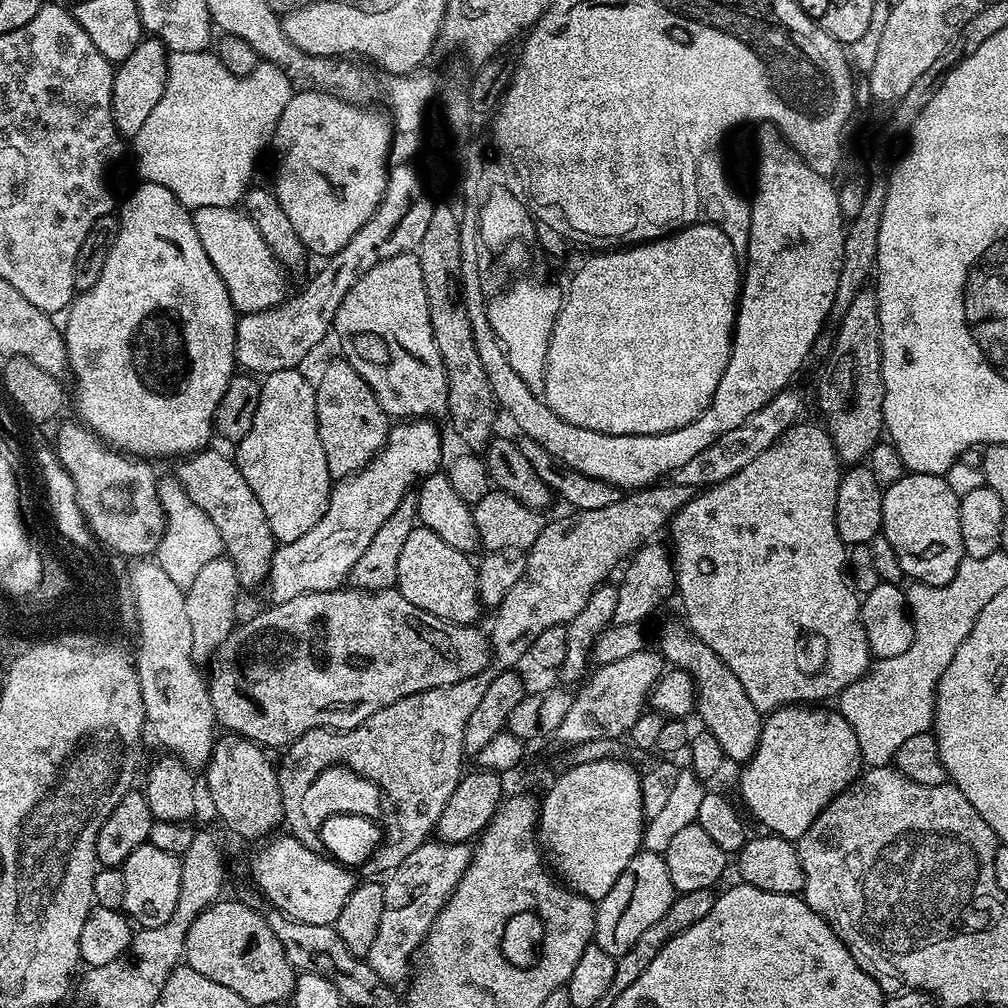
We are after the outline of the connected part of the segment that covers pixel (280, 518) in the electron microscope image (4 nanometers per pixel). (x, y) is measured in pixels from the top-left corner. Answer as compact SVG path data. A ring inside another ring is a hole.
M287 368L267 373L263 377L258 410L254 410L250 434L246 434L246 438L242 438L235 445L235 464L243 478L246 478L247 485L257 495L270 530L273 531L273 538L280 544L294 542L302 538L302 534L314 530L314 526L328 508L328 499L332 497L334 487L334 477L326 466L326 454L322 451L322 438L318 438L316 386L302 373L300 368Z

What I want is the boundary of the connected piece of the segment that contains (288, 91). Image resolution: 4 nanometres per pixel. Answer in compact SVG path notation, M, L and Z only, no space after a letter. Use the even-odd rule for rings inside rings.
M215 51L171 53L166 90L134 138L139 179L166 186L189 210L202 206L237 207L253 183L252 171L256 168L256 159L264 147L267 149L271 145L278 118L282 118L282 110L286 110L286 102L290 102L292 95L292 77L276 64L262 62L250 74L235 76L222 66Z

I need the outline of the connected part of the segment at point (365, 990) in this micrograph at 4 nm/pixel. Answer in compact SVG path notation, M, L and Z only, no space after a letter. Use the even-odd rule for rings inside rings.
M279 910L271 911L270 914L266 918L268 925L277 935L278 942L281 943L293 968L303 972L320 973L330 978L338 986L340 997L347 1005L350 1003L356 1006L376 1006L380 1001L387 1000L388 990L381 988L381 991L377 988L380 986L377 974L370 969L365 959L352 955L342 938L338 937L333 925L314 926L313 923L300 923Z

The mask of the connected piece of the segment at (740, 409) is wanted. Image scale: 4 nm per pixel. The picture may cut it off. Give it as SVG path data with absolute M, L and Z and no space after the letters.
M759 123L756 127L756 159L754 167L756 167L756 193L751 193L750 203L752 205L752 217L750 218L750 246L748 247L748 263L742 268L742 291L738 297L738 307L736 309L736 326L732 338L732 353L728 359L726 370L722 374L722 382L718 382L718 390L714 390L714 398L710 402L710 406L700 417L694 422L690 422L686 426L682 426L678 430L670 430L666 434L650 434L649 436L619 436L618 434L602 434L594 430L586 430L582 426L574 426L570 422L566 422L562 418L558 418L558 414L554 414L554 410L550 410L550 406L542 402L541 397L537 393L530 390L530 386L526 386L526 382L522 382L522 378L518 378L518 374L514 374L514 366L510 366L510 362L506 362L506 354L502 350L502 346L498 342L498 338L494 334L494 330L490 330L490 318L488 317L488 302L486 299L486 291L484 292L484 284L480 281L480 231L478 230L478 218L476 217L475 207L468 206L465 212L460 216L460 237L462 238L462 290L464 291L464 305L466 306L466 314L470 314L470 326L474 330L474 346L478 346L478 358L482 358L482 370L486 370L486 378L490 382L490 390L494 394L497 405L501 409L508 411L508 416L521 429L523 435L534 438L534 442L545 445L548 451L553 452L554 458L558 458L558 462L562 462L566 466L570 466L574 470L578 470L582 474L586 474L590 478L598 478L602 482L610 482L614 487L621 490L635 490L637 488L647 488L657 482L663 481L665 478L671 477L679 472L682 466L686 466L686 462L690 462L690 458L695 458L698 454L702 454L702 450L706 450L717 438L722 434L726 434L730 430L734 430L738 426L744 424L746 418L750 418L750 414L754 414L758 410L762 410L762 406L766 406L766 402L770 402L776 395L785 391L789 387L788 384L796 376L796 371L804 364L804 359L812 352L812 347L816 344L816 339L820 336L820 331L824 328L824 323L830 320L832 303L836 297L838 290L838 274L842 274L842 246L844 245L844 230L846 221L839 212L839 194L837 185L833 183L827 176L820 176L814 170L810 170L810 166L805 160L801 160L796 152L788 145L787 140L781 136L779 130L773 124Z

